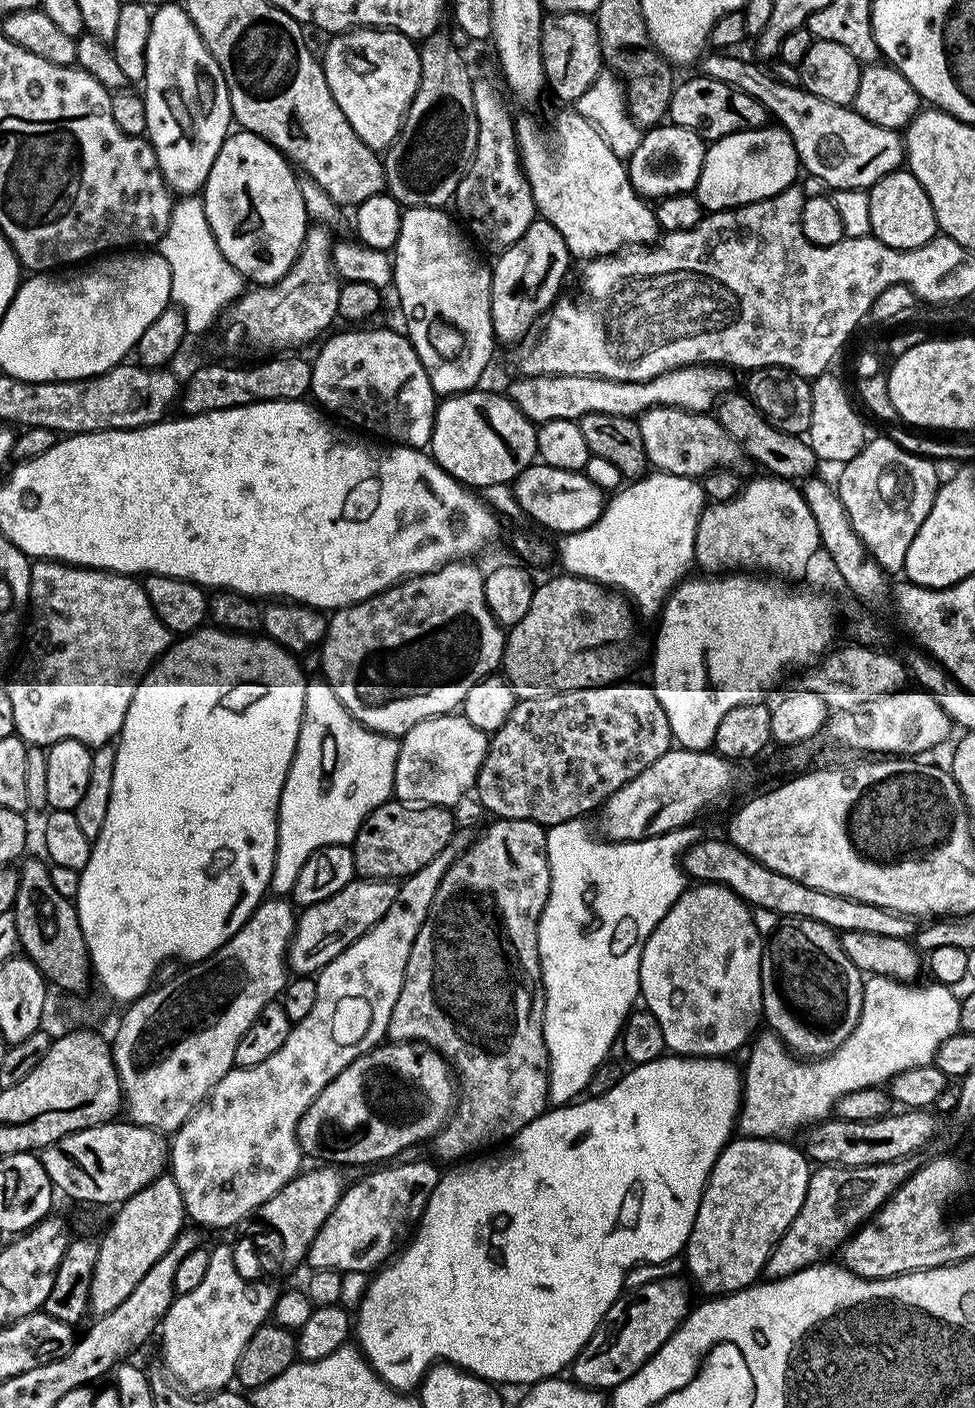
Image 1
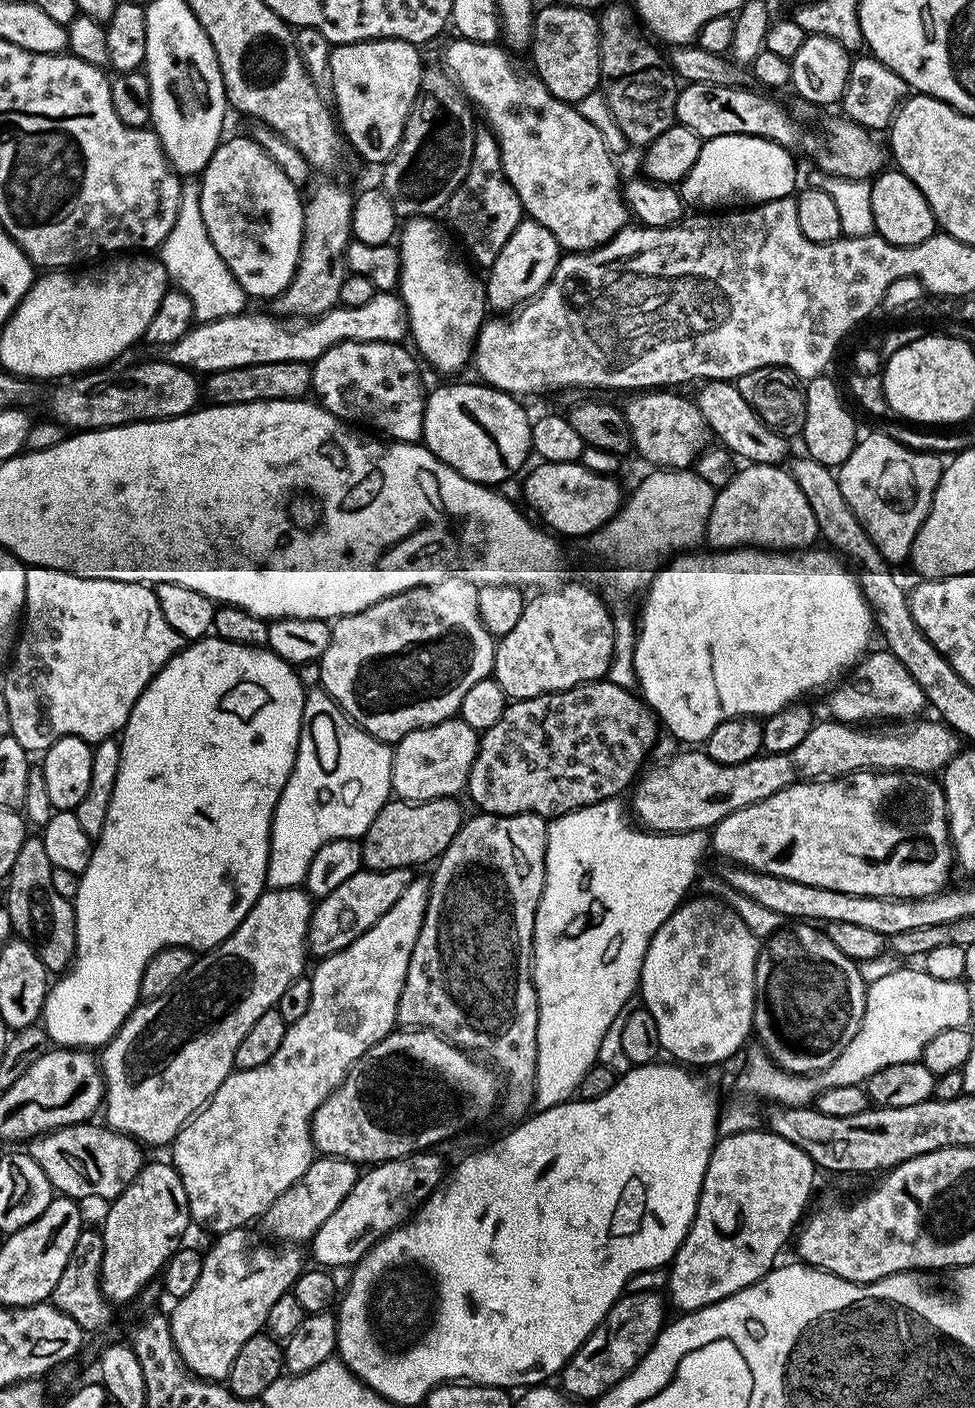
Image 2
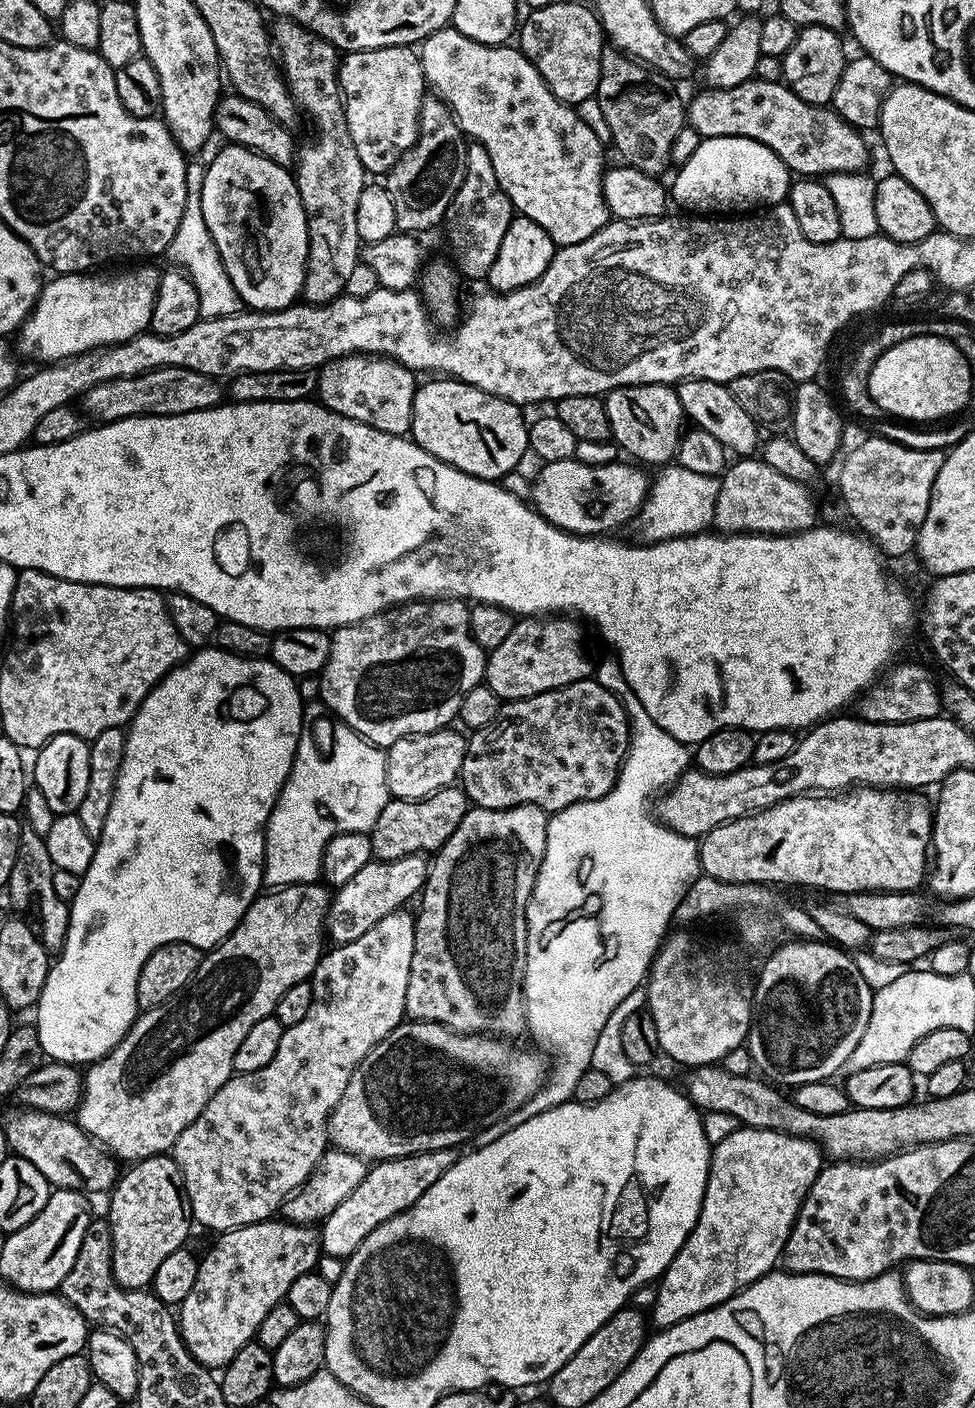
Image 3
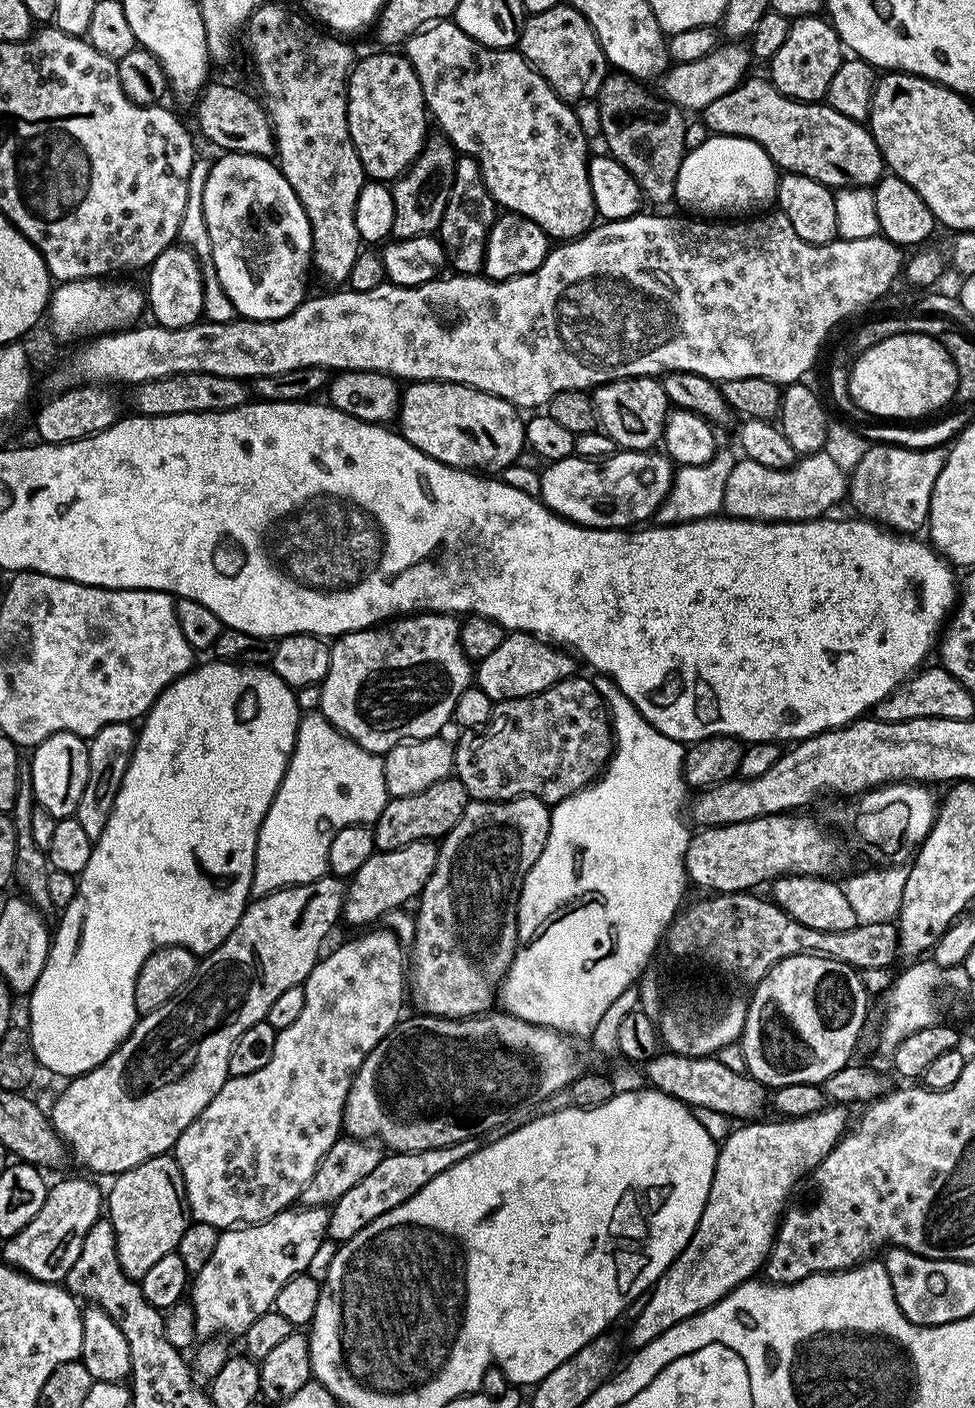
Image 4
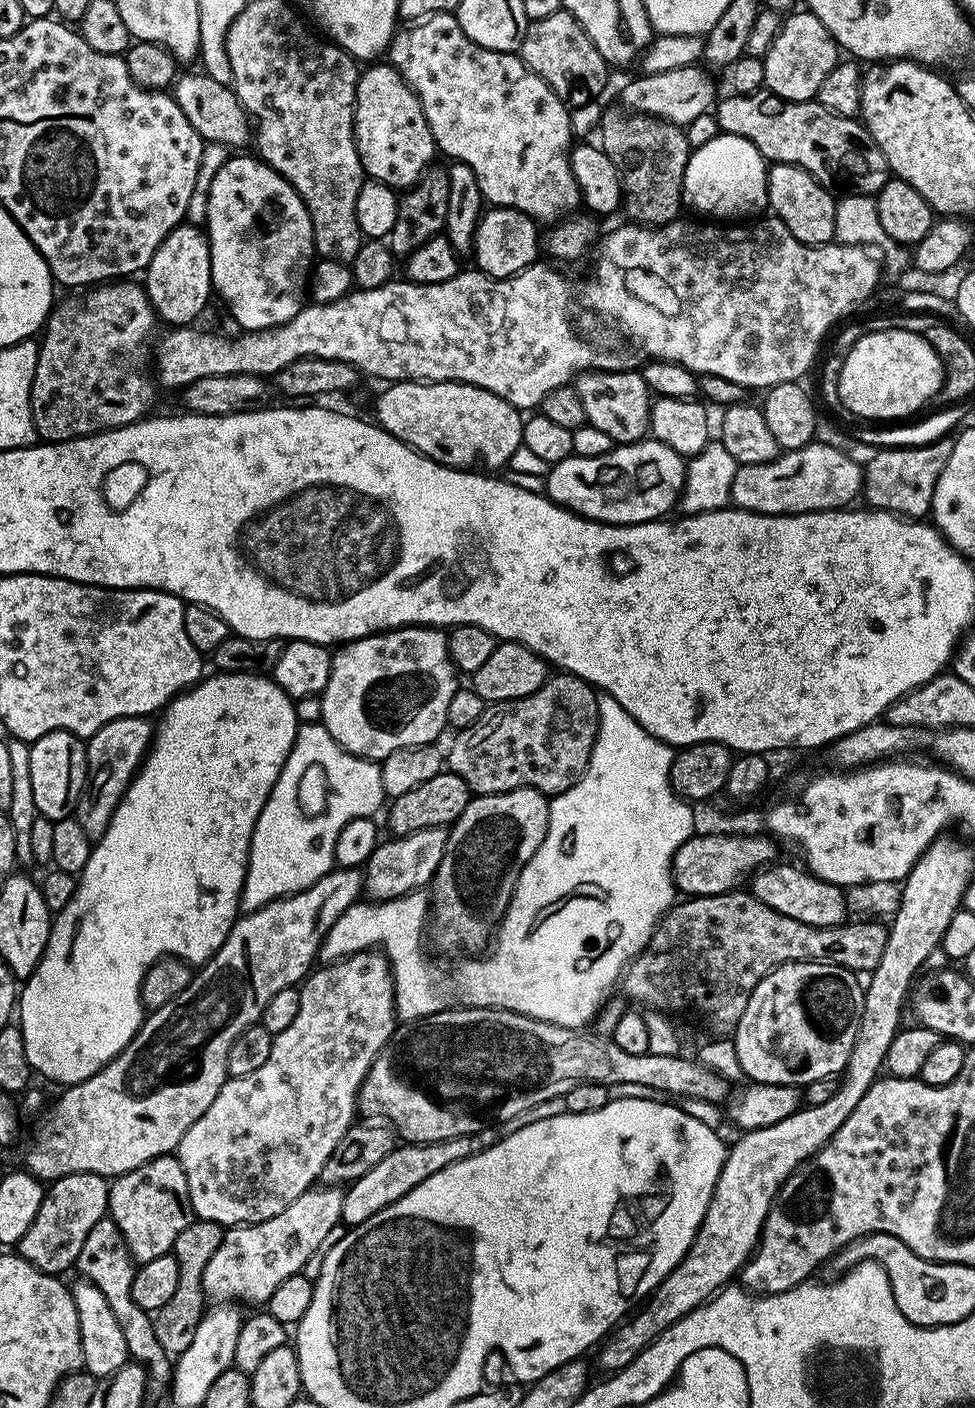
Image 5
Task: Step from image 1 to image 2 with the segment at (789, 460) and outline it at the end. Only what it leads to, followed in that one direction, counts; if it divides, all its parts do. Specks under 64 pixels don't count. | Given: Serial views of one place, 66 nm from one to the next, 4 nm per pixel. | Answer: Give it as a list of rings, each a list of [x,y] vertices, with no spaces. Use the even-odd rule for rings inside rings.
[[[710,380],[699,385],[694,399],[702,418],[706,418],[709,433],[716,436],[721,445],[732,453],[733,457],[744,459],[748,464],[783,465],[789,459],[789,437],[779,436],[760,415],[750,410],[750,402],[738,394],[735,383],[731,380]],[[788,456],[788,457],[787,457]],[[785,459],[785,460],[784,460]],[[784,460],[784,461],[783,461]]]

